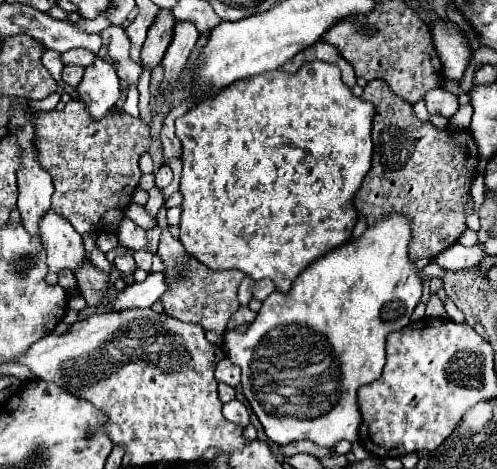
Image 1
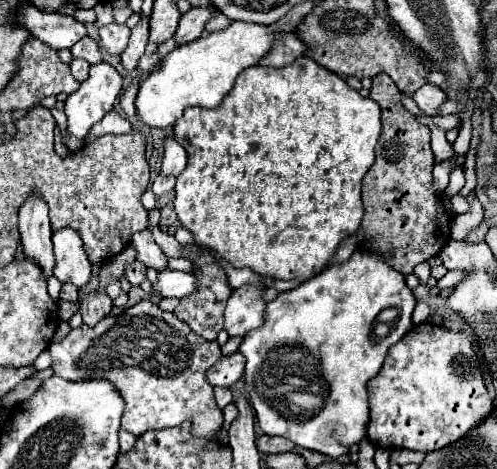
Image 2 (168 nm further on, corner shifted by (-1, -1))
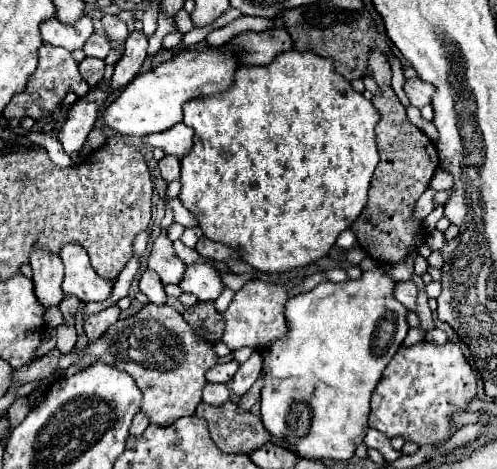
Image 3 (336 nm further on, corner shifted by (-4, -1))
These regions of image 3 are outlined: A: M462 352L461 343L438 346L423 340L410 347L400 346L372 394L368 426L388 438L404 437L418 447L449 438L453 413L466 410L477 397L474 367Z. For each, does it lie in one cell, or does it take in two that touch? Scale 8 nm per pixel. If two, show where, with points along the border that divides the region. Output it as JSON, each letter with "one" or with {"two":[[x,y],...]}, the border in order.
{"A":"one"}

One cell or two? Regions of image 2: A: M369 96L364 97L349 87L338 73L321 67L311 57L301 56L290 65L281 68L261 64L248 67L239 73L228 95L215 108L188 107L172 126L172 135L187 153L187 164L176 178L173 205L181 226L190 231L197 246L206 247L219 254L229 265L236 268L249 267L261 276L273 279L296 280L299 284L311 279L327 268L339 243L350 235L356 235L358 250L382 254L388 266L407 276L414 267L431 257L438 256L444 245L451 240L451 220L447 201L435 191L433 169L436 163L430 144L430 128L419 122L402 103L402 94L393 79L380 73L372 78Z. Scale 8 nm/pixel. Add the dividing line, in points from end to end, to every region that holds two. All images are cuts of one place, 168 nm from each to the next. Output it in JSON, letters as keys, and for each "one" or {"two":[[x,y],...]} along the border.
{"A":{"two":[[368,97],[380,108],[380,132],[373,162],[361,179],[363,216],[354,233]]}}

